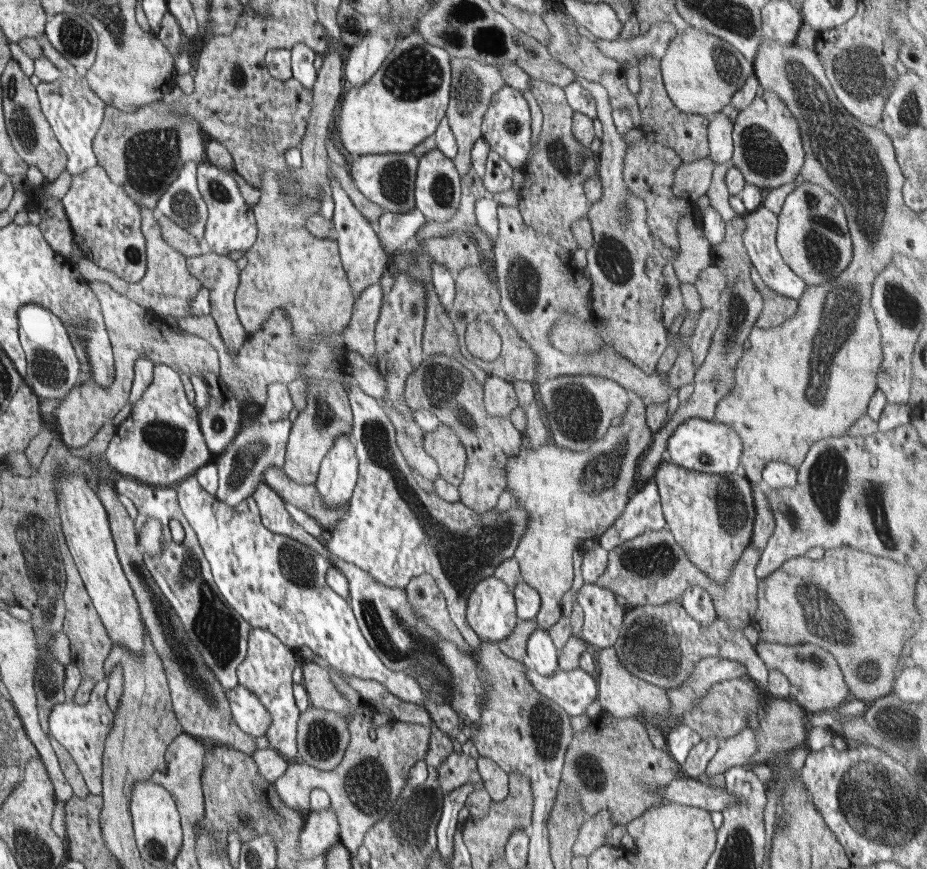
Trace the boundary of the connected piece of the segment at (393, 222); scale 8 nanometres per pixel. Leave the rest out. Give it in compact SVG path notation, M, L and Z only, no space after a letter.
M414 208L410 212L395 214L384 212L380 217L376 232L382 248L388 254L395 254L399 249L408 246L415 238L416 232L426 226L426 217Z

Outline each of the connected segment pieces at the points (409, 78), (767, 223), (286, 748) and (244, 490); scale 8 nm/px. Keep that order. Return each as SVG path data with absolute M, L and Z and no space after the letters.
M417 31L400 39L382 66L362 86L349 86L336 113L335 126L342 146L355 158L367 154L410 153L425 138L433 136L445 117L451 93L451 57L439 46L428 44Z
M760 206L756 211L742 216L744 221L744 233L742 240L744 246L748 250L752 268L754 268L760 276L760 279L767 284L772 290L780 293L782 296L799 300L806 290L807 285L796 275L786 263L784 263L781 254L776 245L778 218L770 210L764 206Z
M252 627L248 633L246 656L237 668L239 684L252 692L272 716L272 725L265 732L270 742L270 749L282 754L289 763L298 760L296 730L300 714L312 707L303 684L293 683L296 665L298 662L292 649L288 648L275 634L269 630Z
M243 415L236 438L215 461L219 485L214 495L220 502L232 507L240 504L264 481L264 473L269 466L284 466L285 450L292 423L288 418L276 422L266 420L258 422L248 415Z

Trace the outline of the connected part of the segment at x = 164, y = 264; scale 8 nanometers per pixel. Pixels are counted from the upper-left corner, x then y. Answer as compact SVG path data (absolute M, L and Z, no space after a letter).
M138 204L141 216L141 230L146 240L146 275L140 283L128 283L124 279L116 276L114 273L101 269L90 261L87 257L81 257L77 263L77 268L82 277L89 283L92 280L106 282L116 293L130 298L144 308L152 308L158 314L166 316L181 317L189 314L189 304L194 300L197 292L202 288L202 284L188 273L186 259L182 253L170 247L160 233L158 225L158 213L155 210L142 207Z

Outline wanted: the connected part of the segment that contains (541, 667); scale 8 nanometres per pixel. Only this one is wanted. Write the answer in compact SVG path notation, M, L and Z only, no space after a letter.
M538 627L528 639L526 661L544 677L550 677L559 670L558 653L546 628Z

